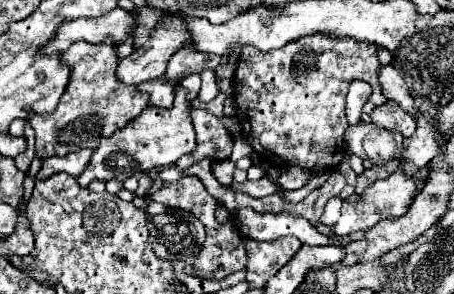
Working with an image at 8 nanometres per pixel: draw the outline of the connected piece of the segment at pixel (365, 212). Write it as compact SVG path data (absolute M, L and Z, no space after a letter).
M427 167L419 169L419 171L417 171L415 175L411 175L411 177L405 177L401 171L397 171L397 173L389 175L387 179L381 179L381 181L375 181L373 185L369 185L369 189L365 189L365 193L361 193L361 195L353 193L349 199L343 201L341 217L339 217L339 221L333 225L333 229L331 229L329 235L345 237L345 235L351 235L351 233L357 233L357 231L367 231L367 229L371 229L375 223L379 223L381 219L405 215L405 211L407 211L407 207L409 207L409 201L413 201L413 193L415 193L415 183L417 183L417 179L423 179L427 173L429 173Z

